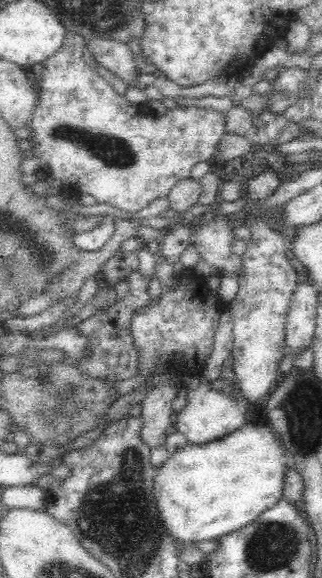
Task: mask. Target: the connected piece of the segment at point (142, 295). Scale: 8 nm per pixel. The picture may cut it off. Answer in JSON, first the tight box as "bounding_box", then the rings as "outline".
{"bounding_box":[76,270,152,381],"outline":[[[137,270],[133,271],[126,279],[128,280],[130,296],[126,296],[122,300],[116,300],[109,308],[98,311],[94,316],[76,325],[84,333],[92,335],[92,359],[78,361],[76,362],[76,366],[79,366],[85,374],[93,378],[99,378],[102,381],[140,379],[140,349],[136,347],[136,341],[134,341],[130,324],[132,324],[134,314],[138,310],[150,306],[152,299],[146,292],[146,284]]]}

